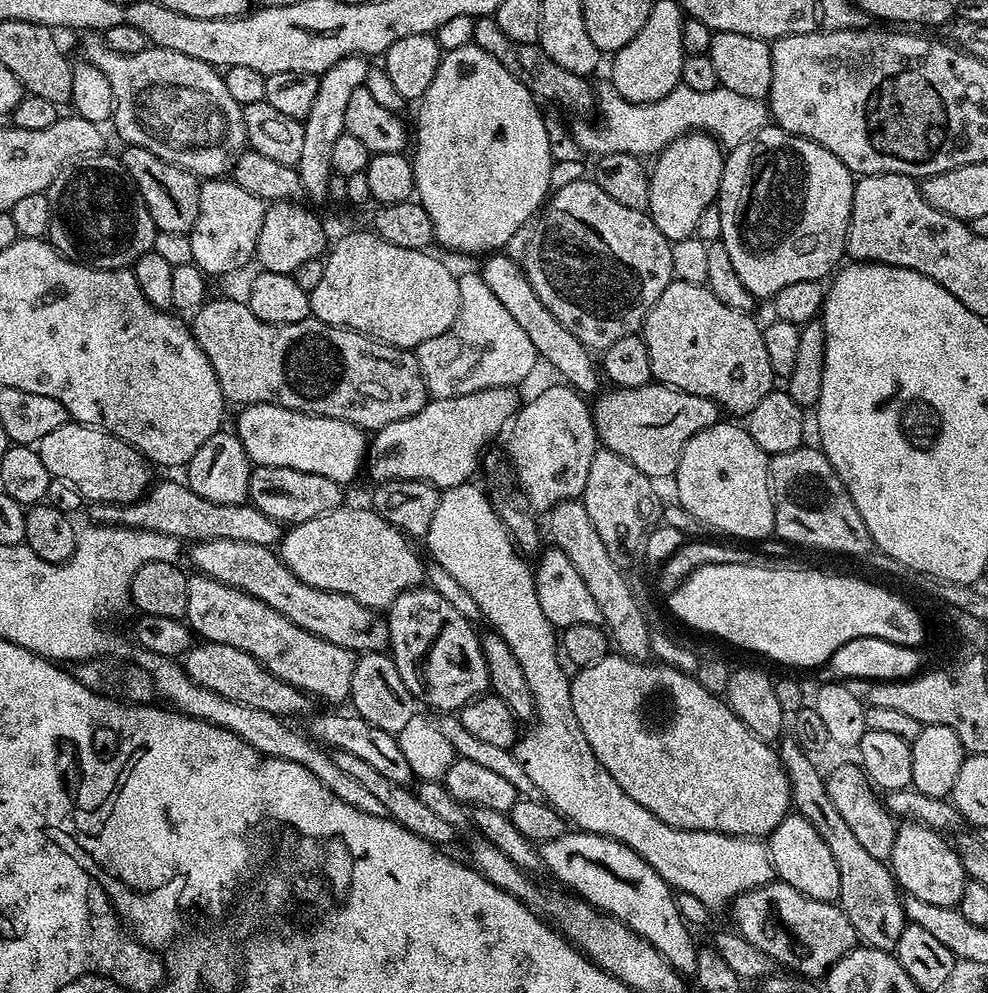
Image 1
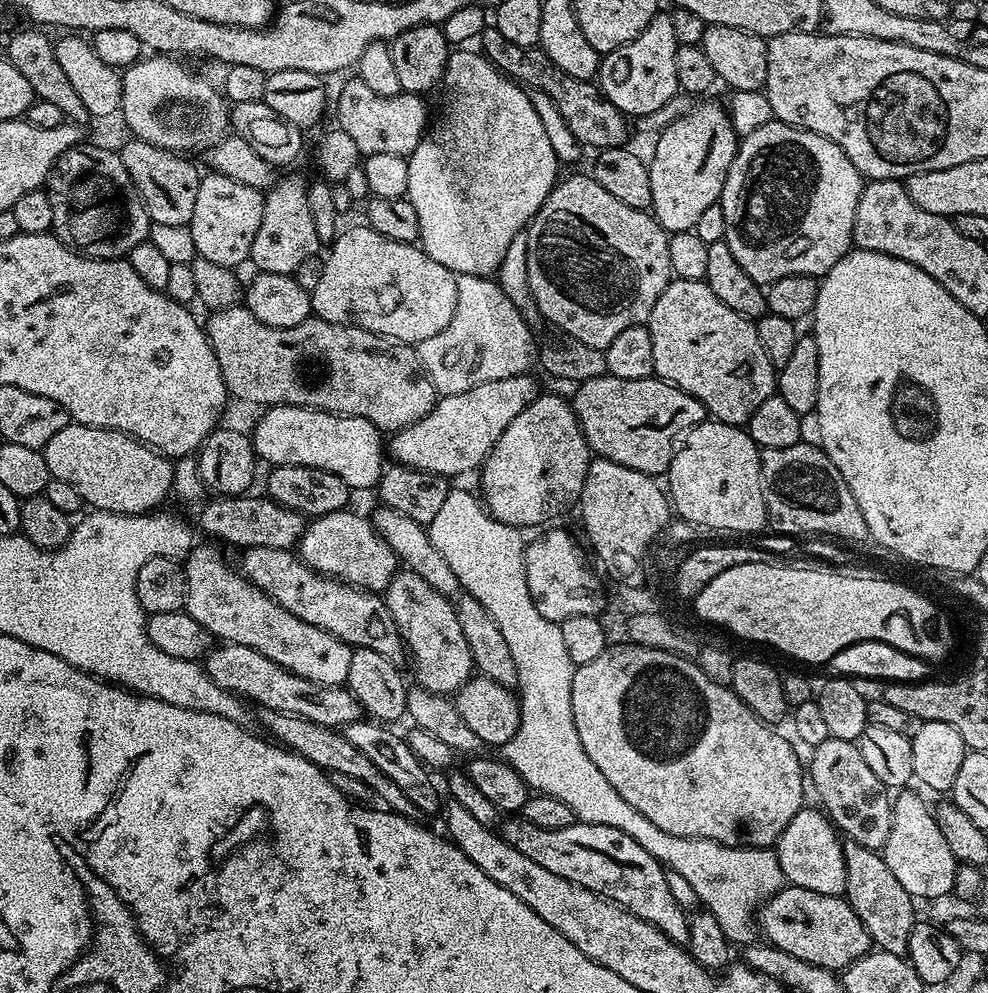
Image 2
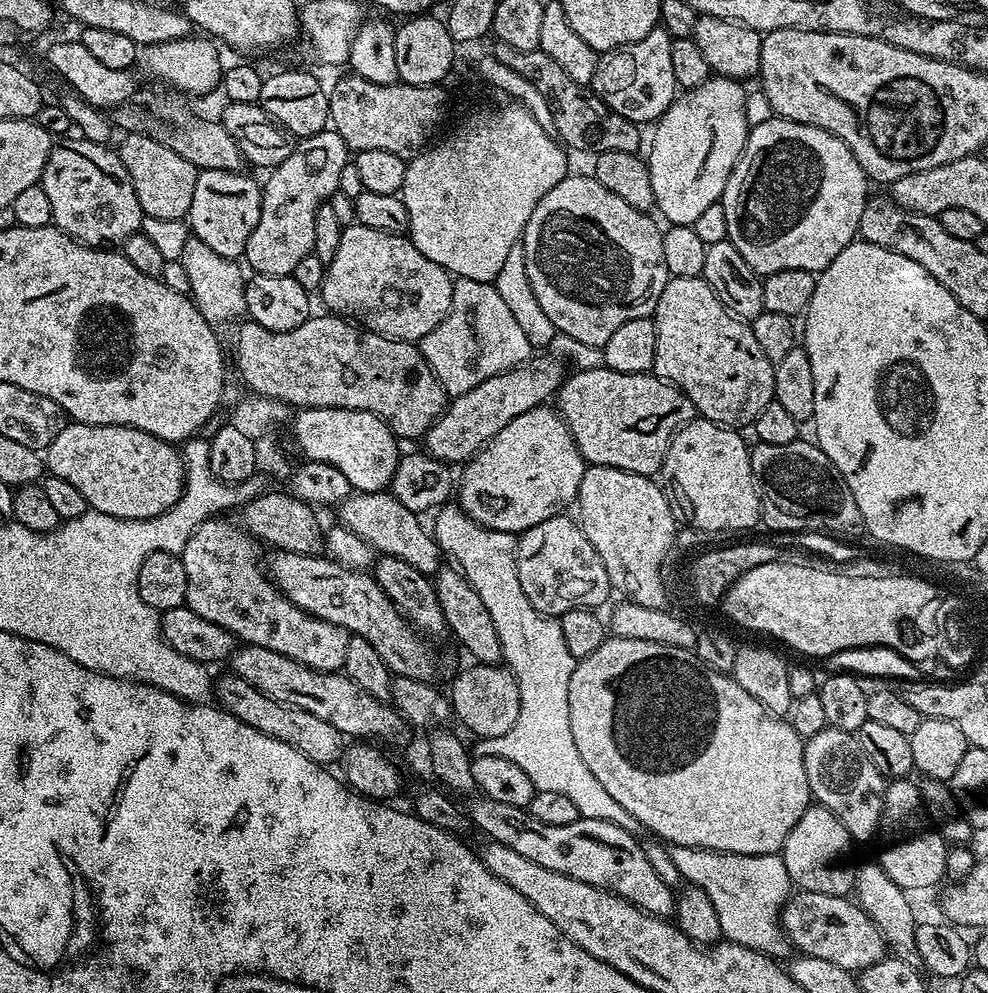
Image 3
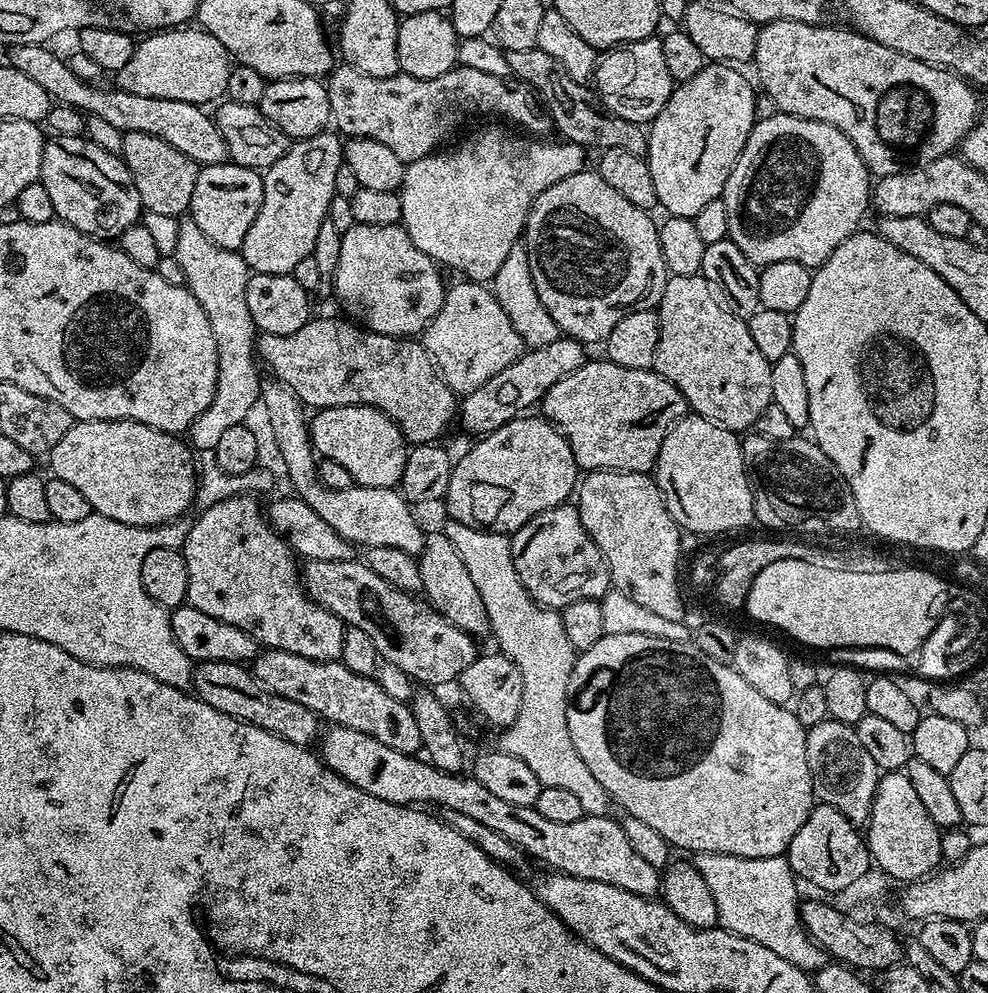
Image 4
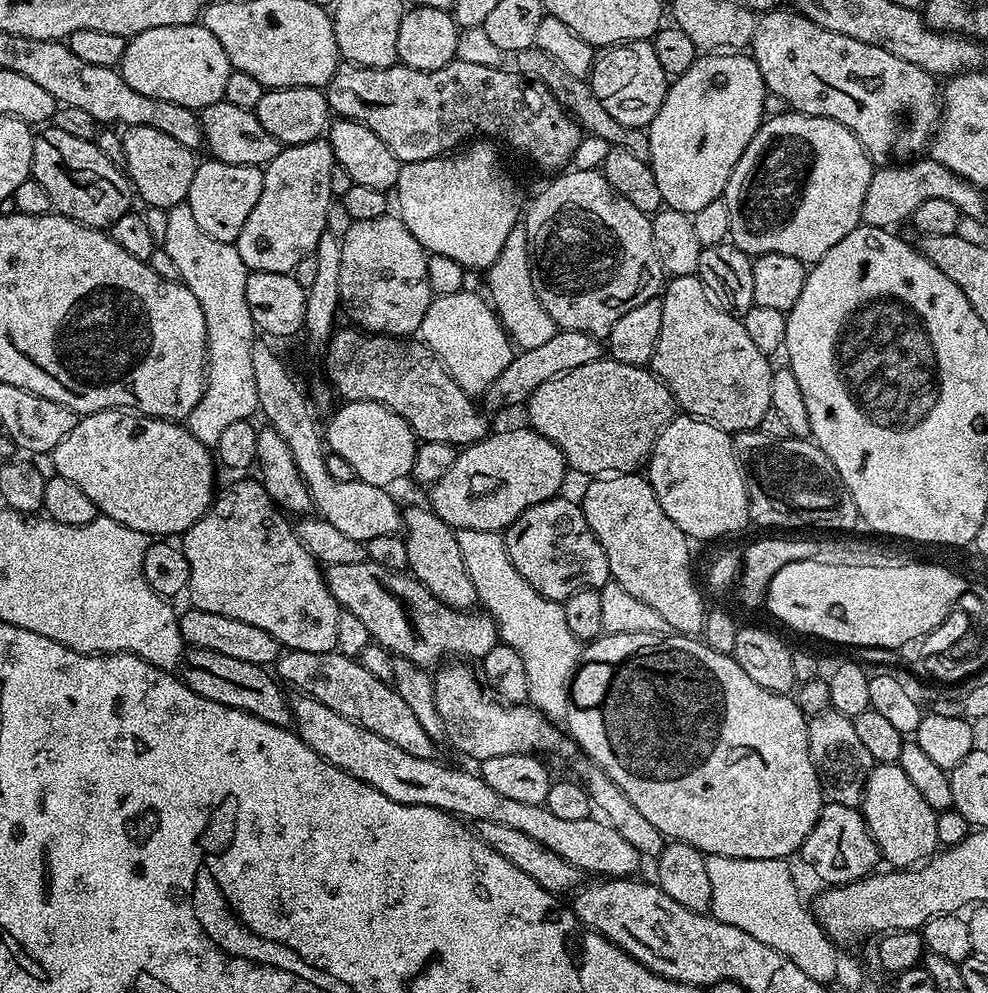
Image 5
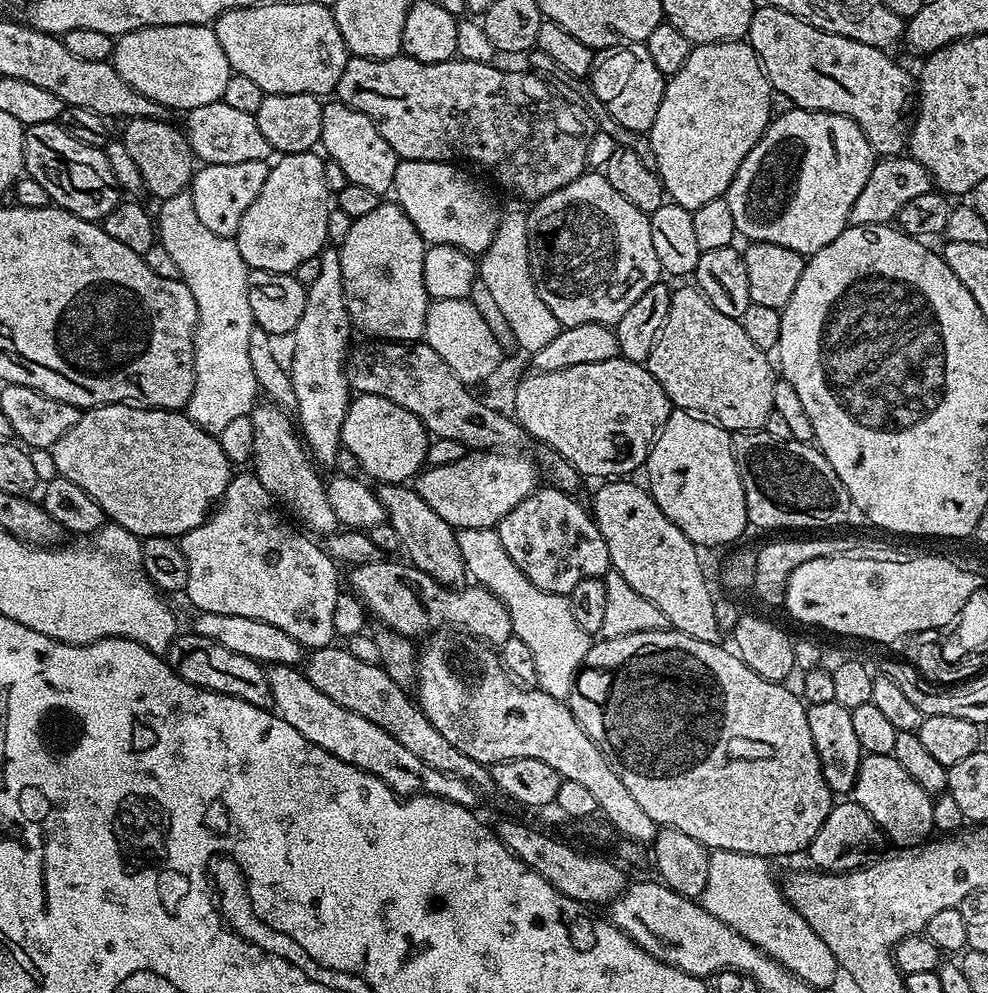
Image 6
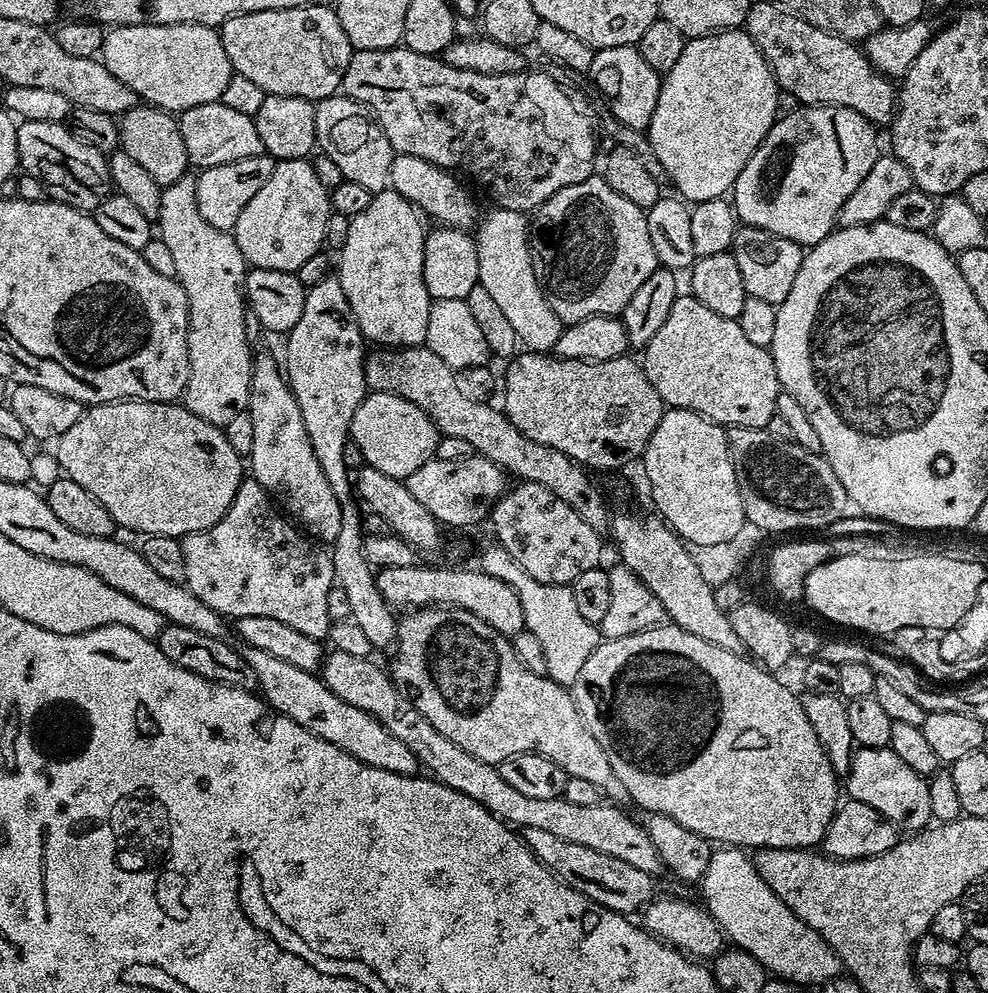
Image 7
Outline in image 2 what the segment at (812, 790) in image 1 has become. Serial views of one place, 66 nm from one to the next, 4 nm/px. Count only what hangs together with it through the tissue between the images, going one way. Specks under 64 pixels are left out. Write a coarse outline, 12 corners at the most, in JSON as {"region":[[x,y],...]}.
{"region":[[850,839],[845,900],[877,949],[905,957],[914,898]]}

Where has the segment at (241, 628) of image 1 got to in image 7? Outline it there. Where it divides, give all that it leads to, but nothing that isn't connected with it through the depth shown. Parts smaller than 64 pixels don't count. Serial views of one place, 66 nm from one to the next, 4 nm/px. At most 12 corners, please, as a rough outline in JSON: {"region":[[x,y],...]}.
{"region":[[245,478],[180,540],[186,586],[225,618],[323,641],[331,555]]}

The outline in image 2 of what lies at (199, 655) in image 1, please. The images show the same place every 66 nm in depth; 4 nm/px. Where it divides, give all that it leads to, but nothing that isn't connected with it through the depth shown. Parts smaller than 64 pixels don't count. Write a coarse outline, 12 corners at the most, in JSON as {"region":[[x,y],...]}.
{"region":[[217,643],[202,667],[260,708],[343,730],[362,716],[347,687],[310,682],[266,654]]}

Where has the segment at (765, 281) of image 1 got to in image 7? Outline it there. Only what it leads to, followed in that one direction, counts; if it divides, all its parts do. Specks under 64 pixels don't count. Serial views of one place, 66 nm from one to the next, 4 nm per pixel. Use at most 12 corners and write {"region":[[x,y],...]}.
{"region":[[858,110],[781,115],[731,189],[739,223],[811,246],[882,148]]}

